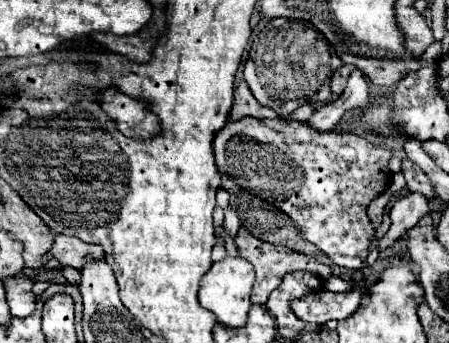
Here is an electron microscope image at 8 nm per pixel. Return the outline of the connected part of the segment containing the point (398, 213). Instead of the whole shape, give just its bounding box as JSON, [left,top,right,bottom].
[378,193,430,251]

